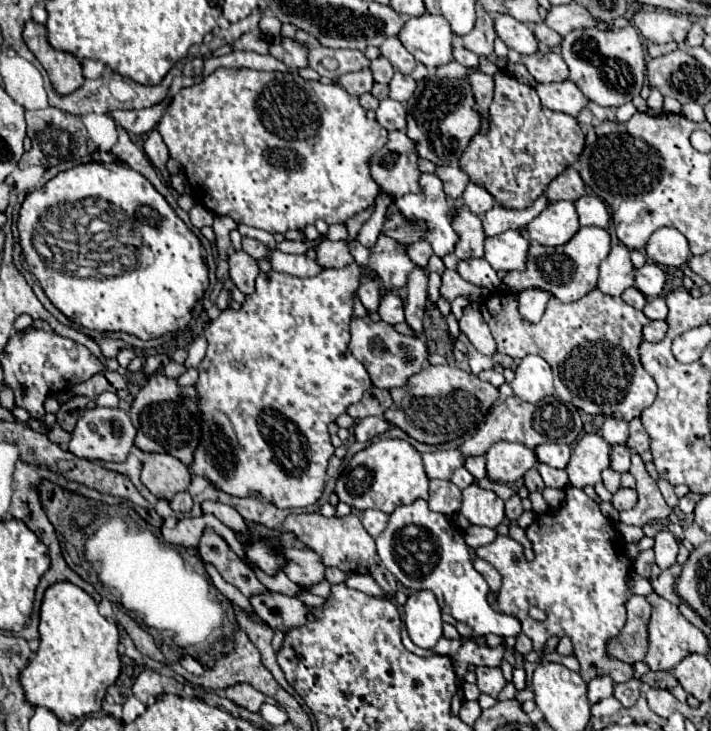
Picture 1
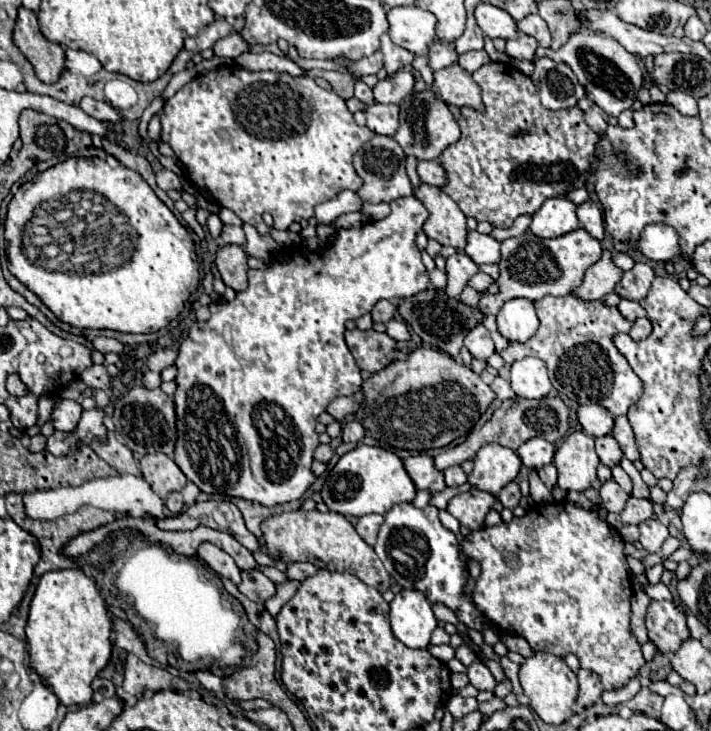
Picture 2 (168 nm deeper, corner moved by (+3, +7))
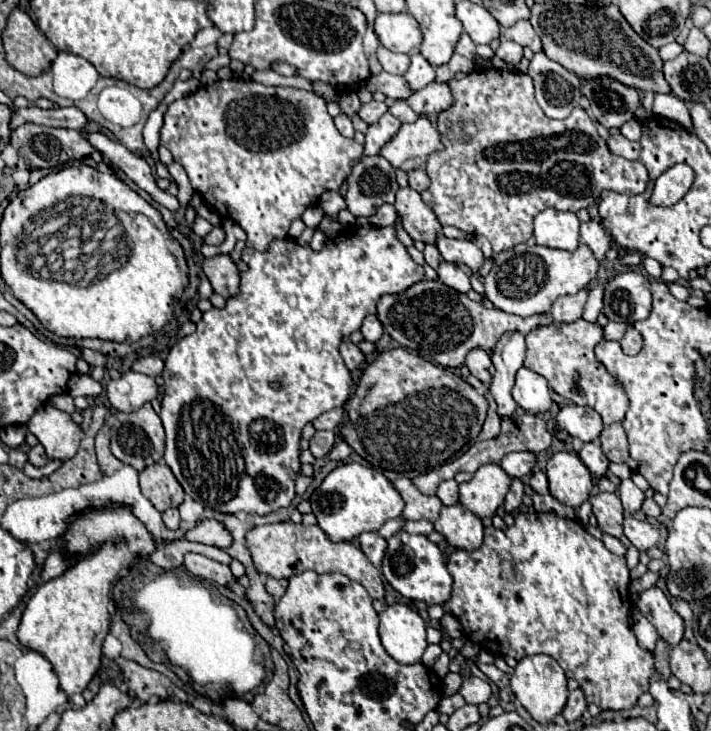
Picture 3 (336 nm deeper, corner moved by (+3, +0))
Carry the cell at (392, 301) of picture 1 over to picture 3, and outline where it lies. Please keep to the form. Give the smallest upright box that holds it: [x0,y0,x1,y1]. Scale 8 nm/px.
[361,315,383,341]

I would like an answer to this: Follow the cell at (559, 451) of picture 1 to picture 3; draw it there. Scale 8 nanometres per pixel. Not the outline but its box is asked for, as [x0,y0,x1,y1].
[501,451,537,477]

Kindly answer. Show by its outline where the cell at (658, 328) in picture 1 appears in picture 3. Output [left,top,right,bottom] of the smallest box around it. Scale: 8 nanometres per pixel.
[619,327,643,355]

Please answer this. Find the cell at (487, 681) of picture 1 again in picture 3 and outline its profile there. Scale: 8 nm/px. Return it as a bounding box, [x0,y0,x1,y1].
[459,675,491,705]

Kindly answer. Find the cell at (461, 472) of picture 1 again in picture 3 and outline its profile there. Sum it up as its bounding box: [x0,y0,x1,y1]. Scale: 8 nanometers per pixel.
[437,479,459,505]

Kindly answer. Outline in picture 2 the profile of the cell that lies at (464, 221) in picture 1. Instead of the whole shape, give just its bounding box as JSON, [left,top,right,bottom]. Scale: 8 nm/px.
[413,184,467,250]

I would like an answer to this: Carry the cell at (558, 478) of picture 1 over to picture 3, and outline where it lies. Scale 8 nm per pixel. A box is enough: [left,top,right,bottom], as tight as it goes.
[529,471,549,495]

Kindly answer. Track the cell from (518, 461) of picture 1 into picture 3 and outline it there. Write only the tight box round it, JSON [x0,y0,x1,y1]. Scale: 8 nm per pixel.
[459,463,511,517]

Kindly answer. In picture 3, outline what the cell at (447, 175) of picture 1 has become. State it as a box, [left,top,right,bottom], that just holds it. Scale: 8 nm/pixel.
[409,169,431,193]

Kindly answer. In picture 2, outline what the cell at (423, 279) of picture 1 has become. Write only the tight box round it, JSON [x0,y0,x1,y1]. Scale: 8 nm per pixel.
[385,318,409,340]

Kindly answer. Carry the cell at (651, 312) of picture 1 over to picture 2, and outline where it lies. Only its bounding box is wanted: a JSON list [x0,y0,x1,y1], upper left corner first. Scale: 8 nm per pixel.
[617,300,645,322]

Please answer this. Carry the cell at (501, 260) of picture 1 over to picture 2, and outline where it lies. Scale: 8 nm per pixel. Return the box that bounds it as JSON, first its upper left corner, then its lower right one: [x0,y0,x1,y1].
[463,232,499,264]

